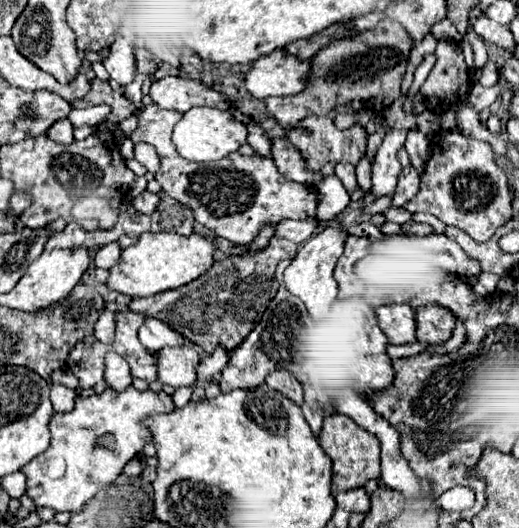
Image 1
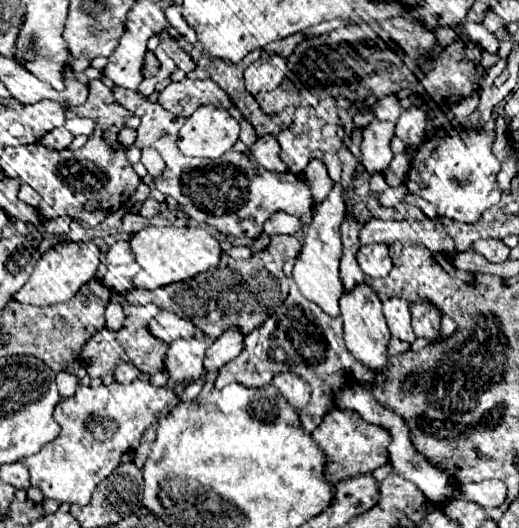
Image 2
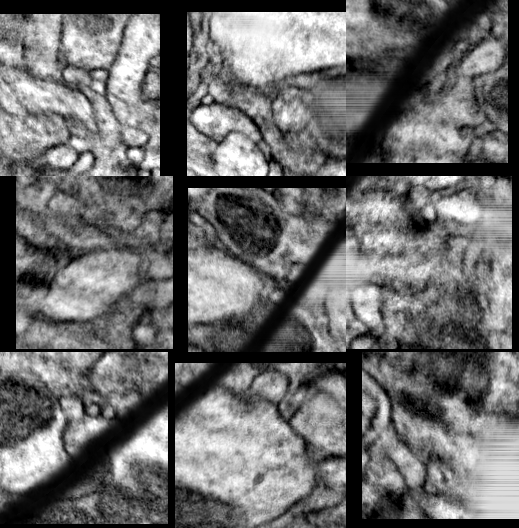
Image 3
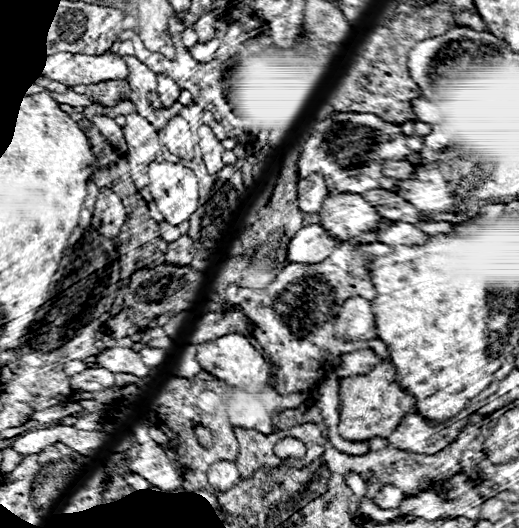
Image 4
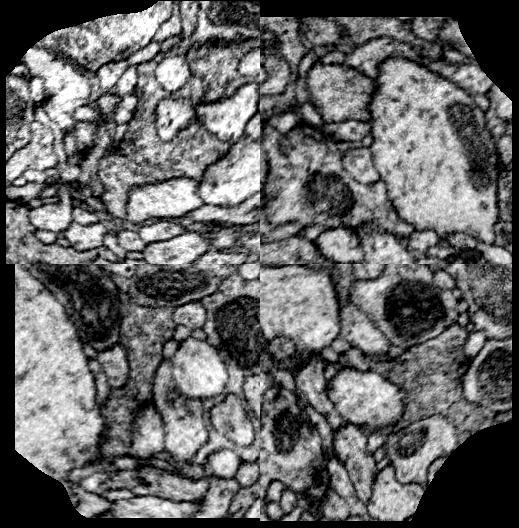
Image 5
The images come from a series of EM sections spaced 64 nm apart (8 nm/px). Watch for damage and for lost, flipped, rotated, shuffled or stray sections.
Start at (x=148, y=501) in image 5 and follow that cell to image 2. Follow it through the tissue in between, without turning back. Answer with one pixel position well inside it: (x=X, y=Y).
(x=148, y=19)

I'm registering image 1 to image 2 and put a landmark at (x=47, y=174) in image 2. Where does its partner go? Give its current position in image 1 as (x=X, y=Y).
(x=45, y=172)

